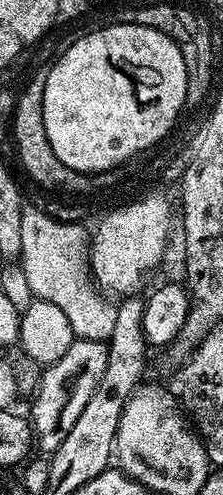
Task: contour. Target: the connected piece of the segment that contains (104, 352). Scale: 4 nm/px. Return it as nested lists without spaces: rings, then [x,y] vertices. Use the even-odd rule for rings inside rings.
[[[79,341],[76,348],[68,350],[64,356],[41,371],[41,378],[32,398],[34,403],[28,411],[37,449],[42,449],[39,451],[52,452],[60,448],[60,444],[64,444],[64,436],[72,432],[72,424],[76,424],[88,400],[92,400],[92,392],[96,392],[100,380],[104,380],[109,351],[109,345],[105,341]]]

